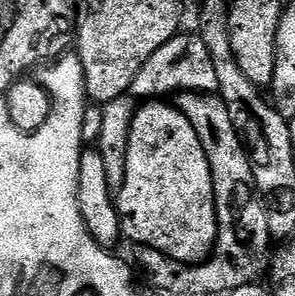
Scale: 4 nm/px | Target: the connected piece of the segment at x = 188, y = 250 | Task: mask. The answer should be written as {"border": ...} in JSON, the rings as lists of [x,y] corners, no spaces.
{"border":[[[145,101],[138,106],[131,125],[131,137],[127,145],[125,179],[119,184],[115,200],[118,215],[121,218],[121,233],[126,240],[129,238],[131,242],[137,243],[136,245],[141,247],[159,249],[159,253],[167,253],[167,257],[175,257],[175,261],[190,265],[203,263],[213,254],[213,246],[217,243],[217,206],[215,205],[215,185],[213,184],[211,165],[207,165],[207,153],[203,153],[203,145],[199,145],[199,137],[195,133],[195,129],[191,129],[191,121],[187,121],[187,117],[183,117],[181,110],[172,102]]]}

